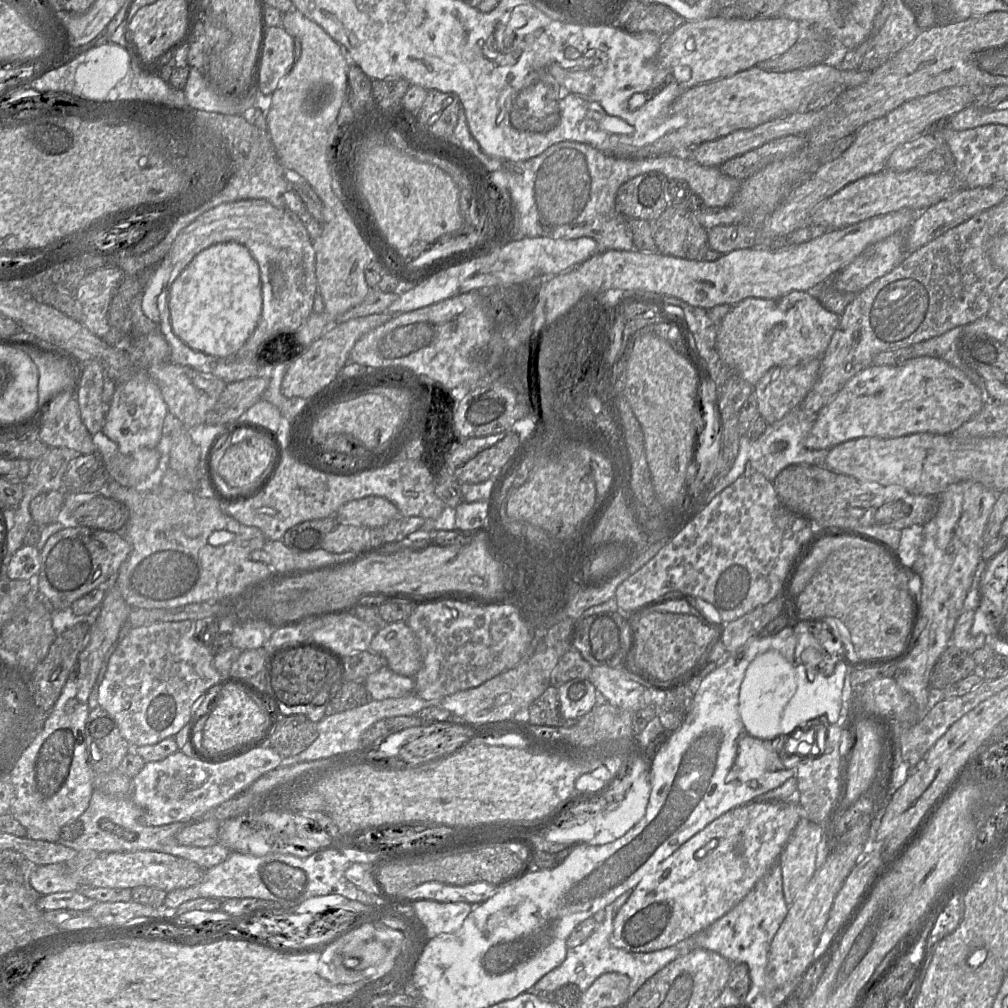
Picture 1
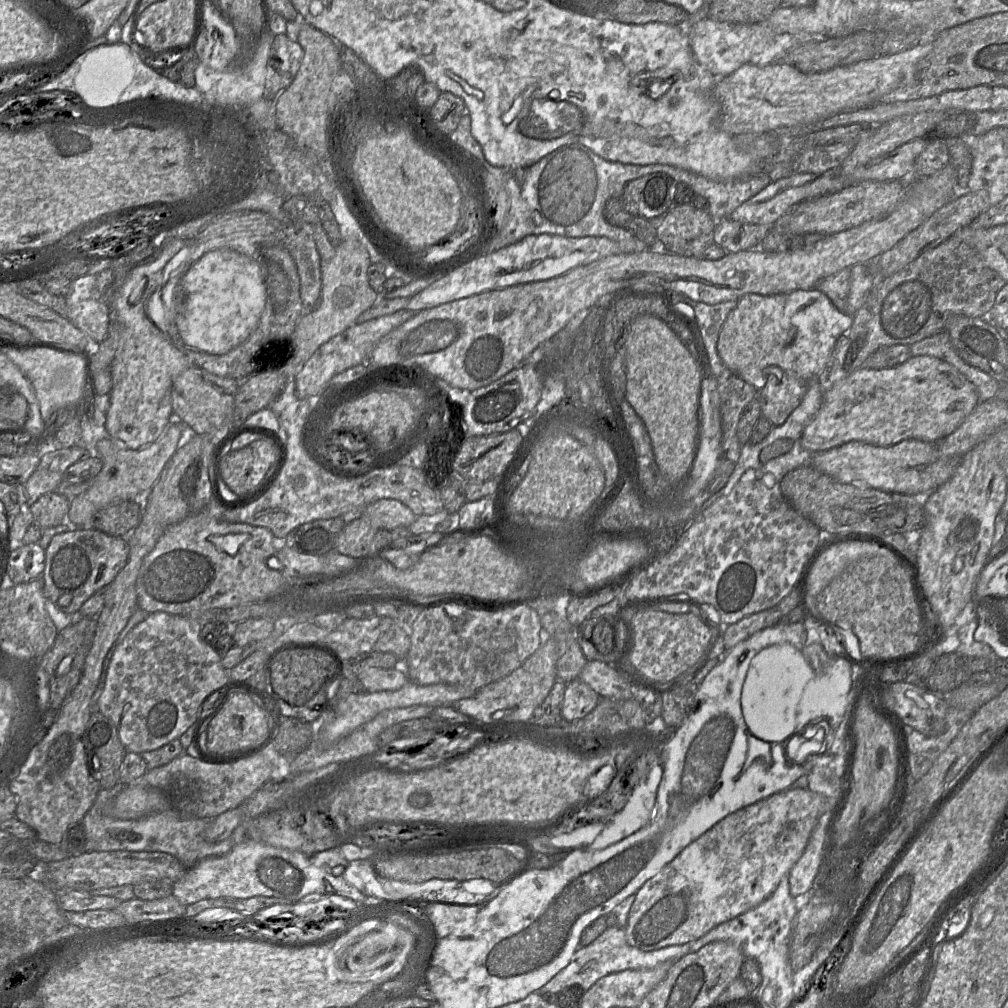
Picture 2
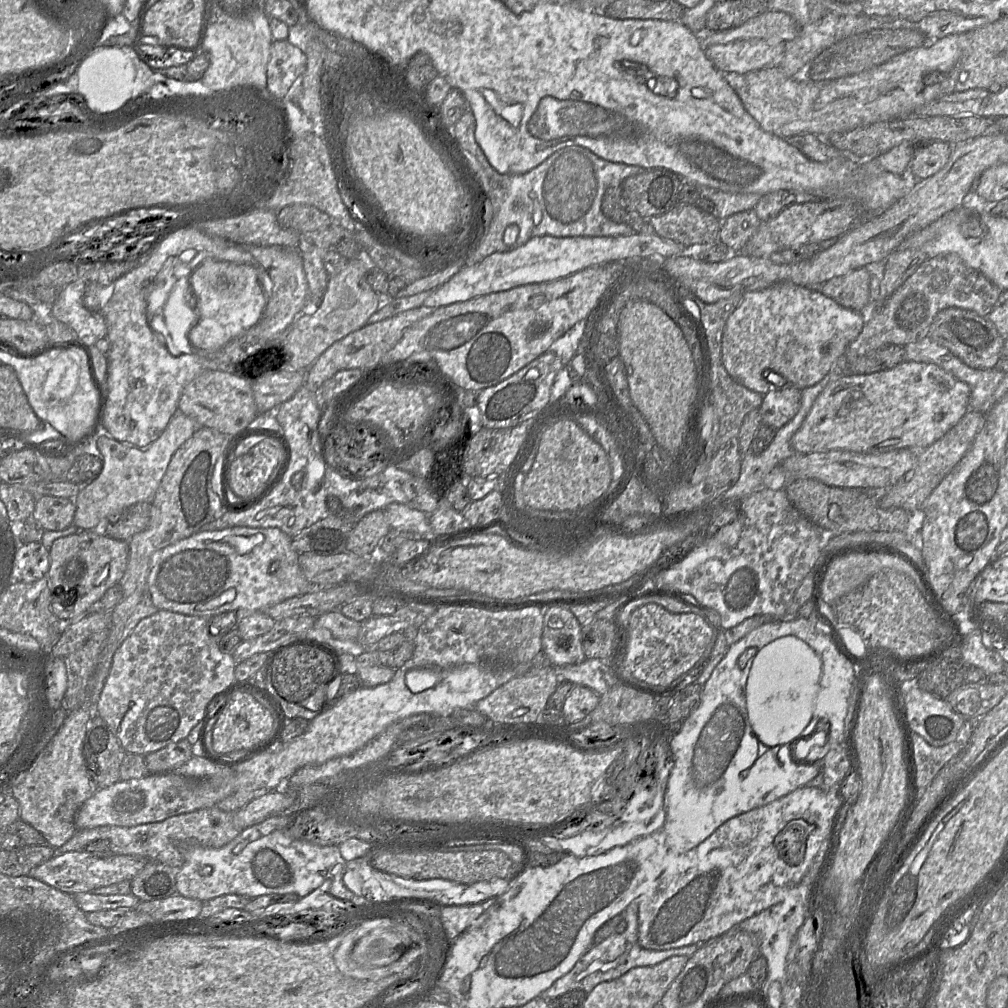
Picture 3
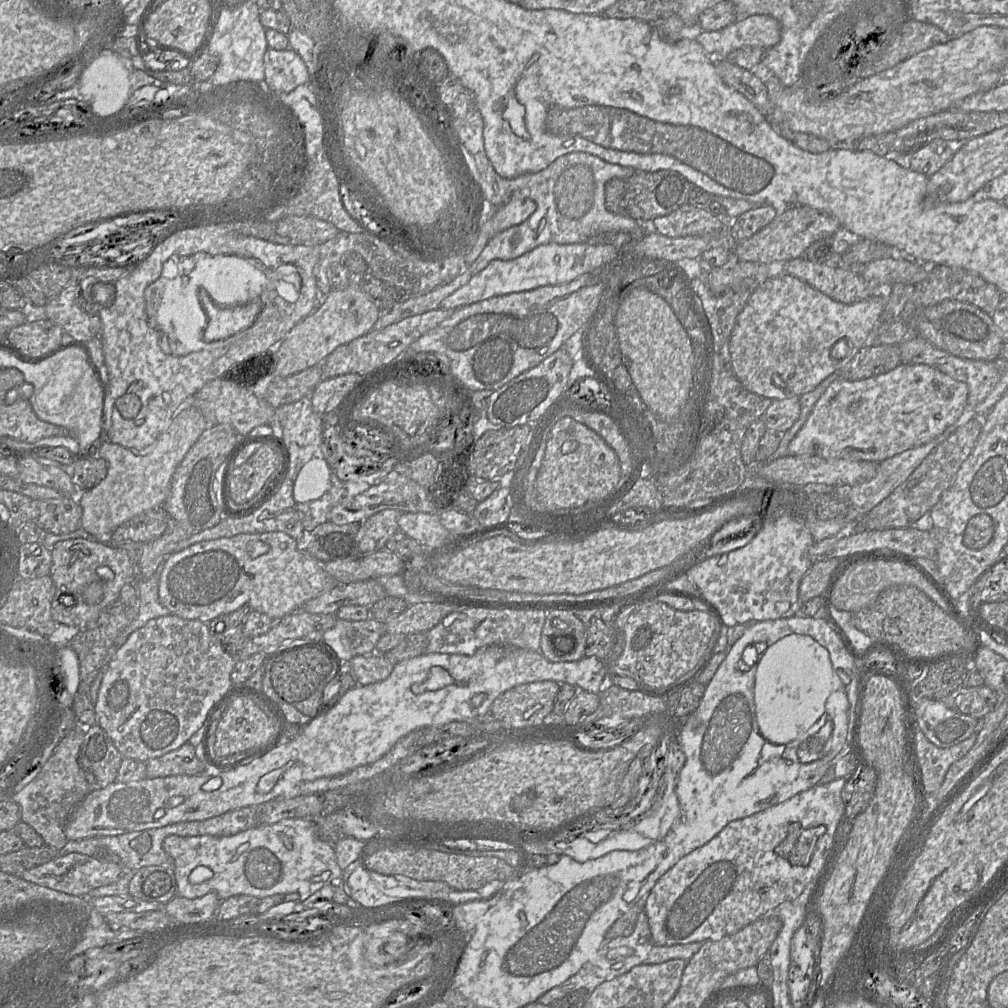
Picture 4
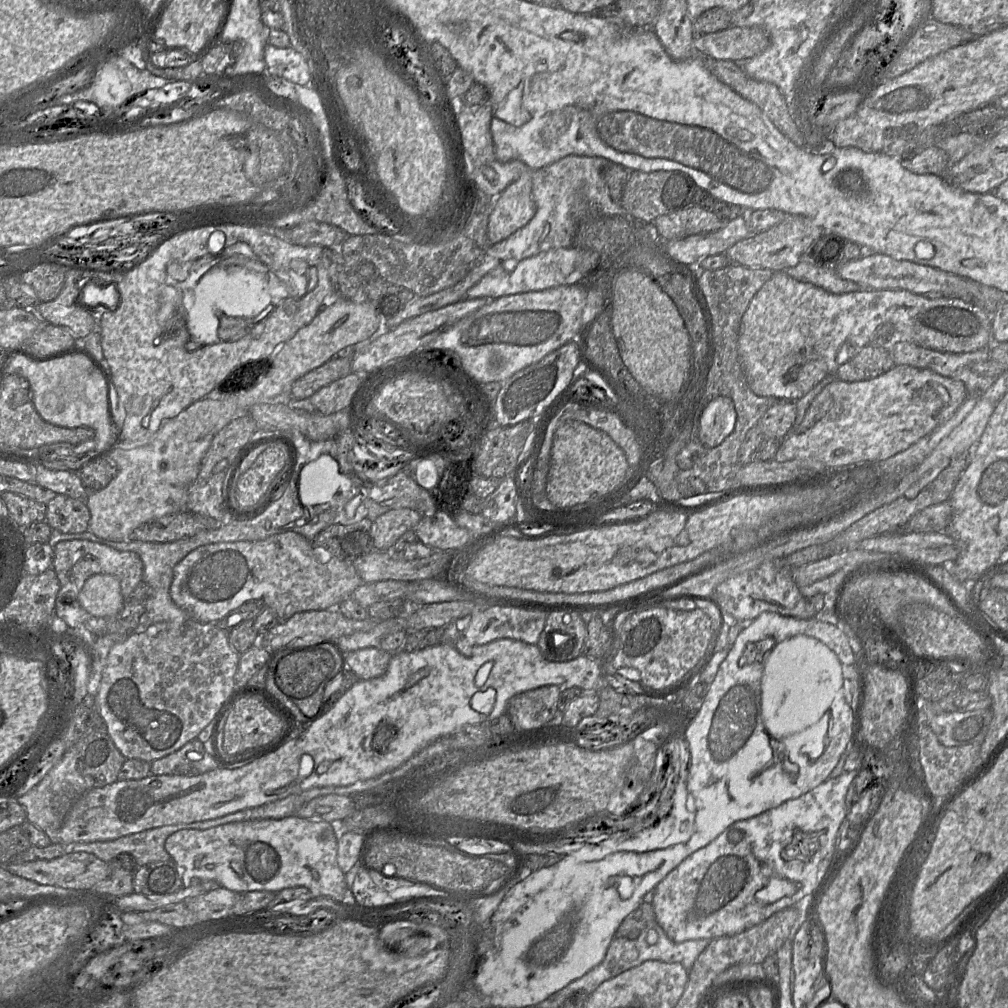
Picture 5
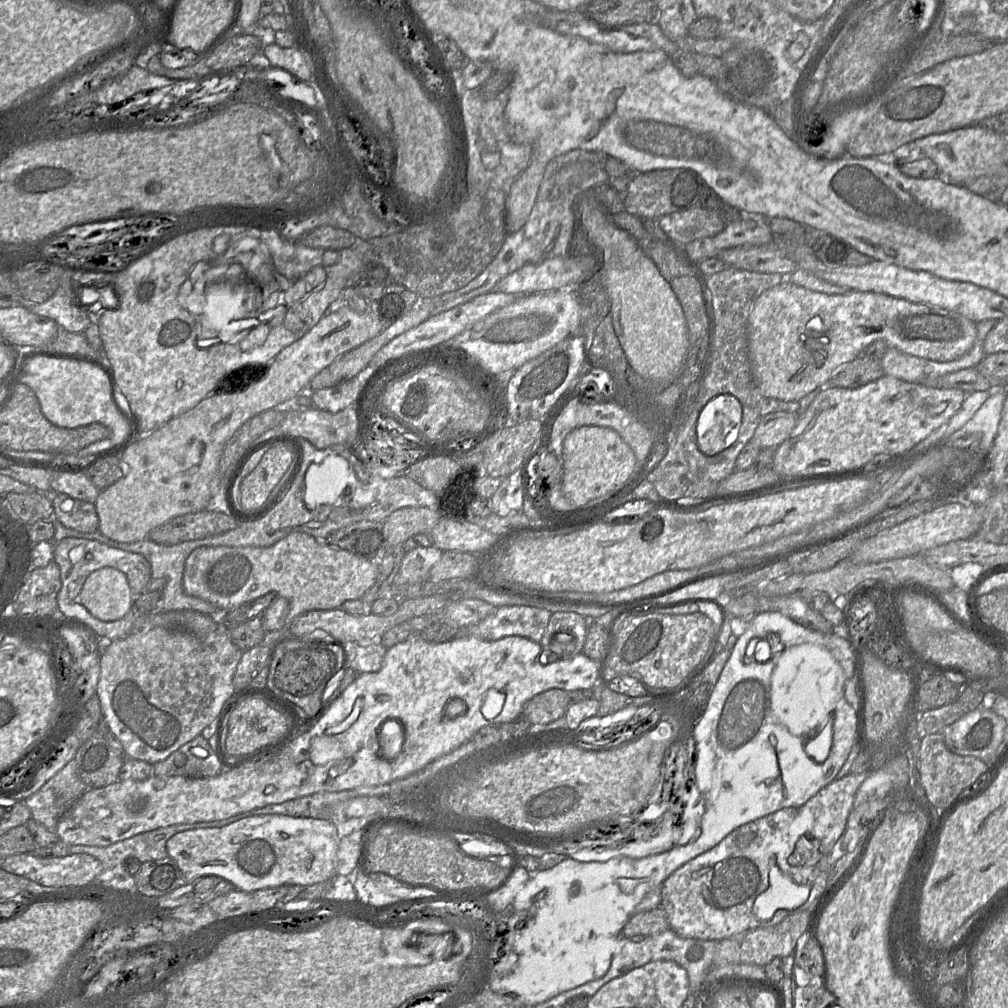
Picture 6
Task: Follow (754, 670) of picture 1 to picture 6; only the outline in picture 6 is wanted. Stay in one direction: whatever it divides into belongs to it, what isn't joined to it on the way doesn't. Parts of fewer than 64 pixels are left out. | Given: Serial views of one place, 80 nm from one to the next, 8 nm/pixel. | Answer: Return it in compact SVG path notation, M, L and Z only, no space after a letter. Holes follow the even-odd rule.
M811 643L785 647L779 655L774 656L777 656L777 662L771 675L770 688L773 715L792 735L815 734L816 728L826 723L828 714L835 708L838 700L844 696L846 678L842 667L827 649Z

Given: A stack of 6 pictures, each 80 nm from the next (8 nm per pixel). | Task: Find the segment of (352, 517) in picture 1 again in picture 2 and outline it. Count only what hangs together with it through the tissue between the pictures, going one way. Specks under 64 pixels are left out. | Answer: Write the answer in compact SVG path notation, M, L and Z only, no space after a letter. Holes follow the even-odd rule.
M379 499L369 504L363 512L373 525L392 531L396 527L409 527L417 518L412 510L395 499Z

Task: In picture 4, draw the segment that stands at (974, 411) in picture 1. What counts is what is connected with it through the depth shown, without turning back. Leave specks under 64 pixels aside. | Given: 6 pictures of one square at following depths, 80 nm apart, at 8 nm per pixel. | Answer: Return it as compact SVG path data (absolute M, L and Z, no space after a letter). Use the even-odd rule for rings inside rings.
M903 364L870 378L833 381L814 405L806 422L791 440L788 455L814 455L831 459L880 463L940 436L963 415L968 415L968 387L925 364Z

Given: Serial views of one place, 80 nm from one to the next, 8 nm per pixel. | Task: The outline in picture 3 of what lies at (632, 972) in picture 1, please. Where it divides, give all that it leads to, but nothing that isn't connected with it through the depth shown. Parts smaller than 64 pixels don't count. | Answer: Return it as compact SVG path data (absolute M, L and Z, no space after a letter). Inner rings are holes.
M641 897L632 900L622 912L627 921L627 927L622 933L614 933L599 944L592 946L567 974L557 979L539 997L544 1000L548 997L560 996L571 990L592 991L599 983L619 978L634 967L653 966L673 956L690 957L701 948L698 944L666 950L650 950L641 947L638 943L638 909L640 902Z

